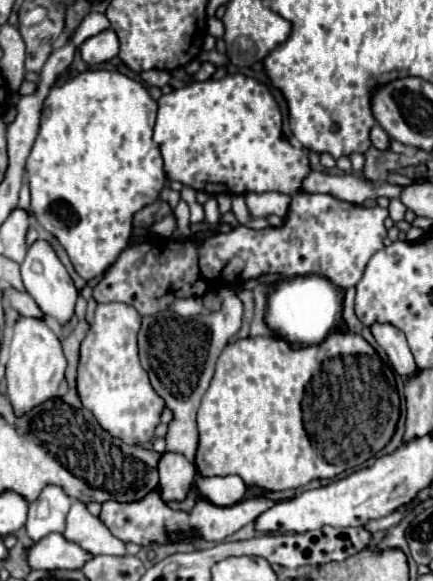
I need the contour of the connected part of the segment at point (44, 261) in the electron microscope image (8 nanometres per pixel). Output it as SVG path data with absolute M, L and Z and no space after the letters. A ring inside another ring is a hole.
M38 239L28 249L28 255L22 263L22 281L24 281L26 291L32 295L32 299L38 303L38 307L42 309L44 315L54 317L60 325L64 325L72 319L74 305L78 299L78 289L76 289L70 273L66 271L66 267L62 265L62 261L58 259L58 255L54 253L54 249L50 247L48 241Z

